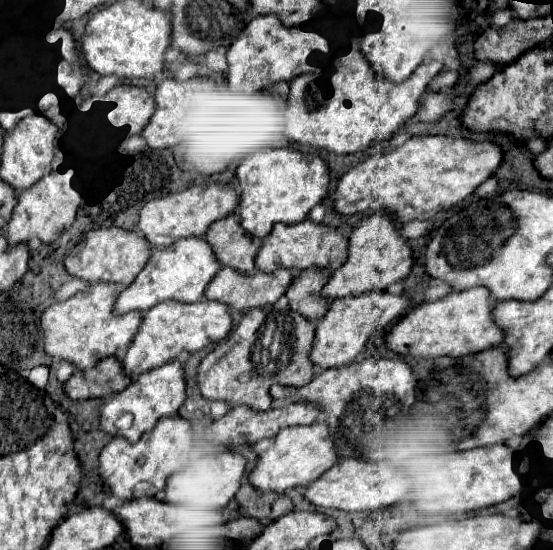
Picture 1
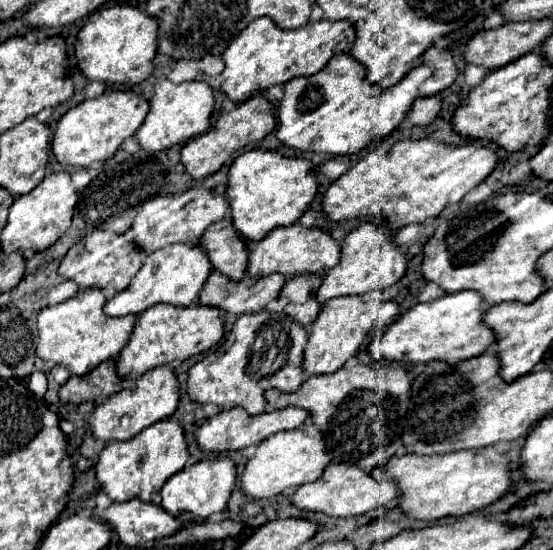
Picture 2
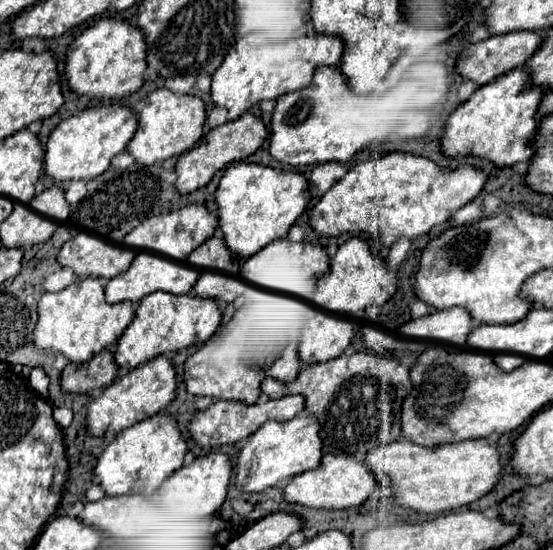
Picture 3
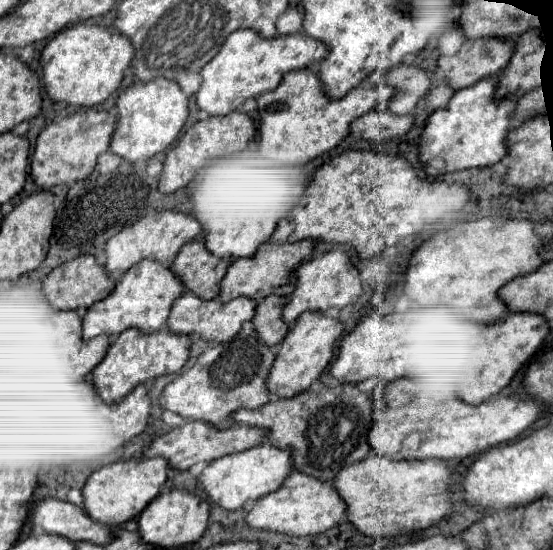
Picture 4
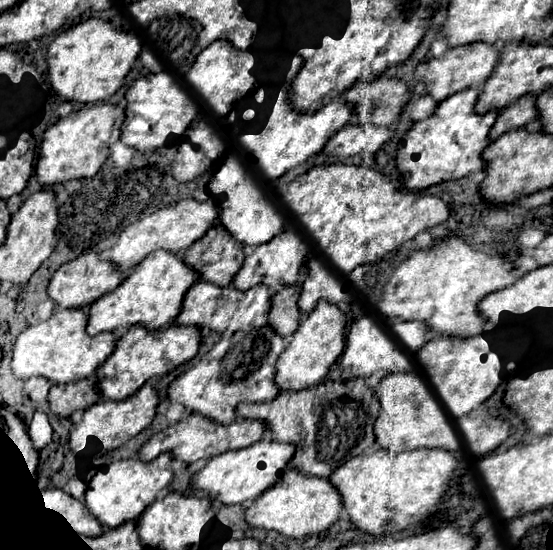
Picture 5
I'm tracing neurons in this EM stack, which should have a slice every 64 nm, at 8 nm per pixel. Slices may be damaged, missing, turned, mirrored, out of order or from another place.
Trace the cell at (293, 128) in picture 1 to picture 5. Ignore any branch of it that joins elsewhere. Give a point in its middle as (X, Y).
(268, 141)

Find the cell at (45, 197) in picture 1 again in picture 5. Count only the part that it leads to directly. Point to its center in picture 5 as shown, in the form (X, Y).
(31, 240)

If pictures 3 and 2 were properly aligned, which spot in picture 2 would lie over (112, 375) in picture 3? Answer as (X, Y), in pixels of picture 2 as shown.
(108, 389)

